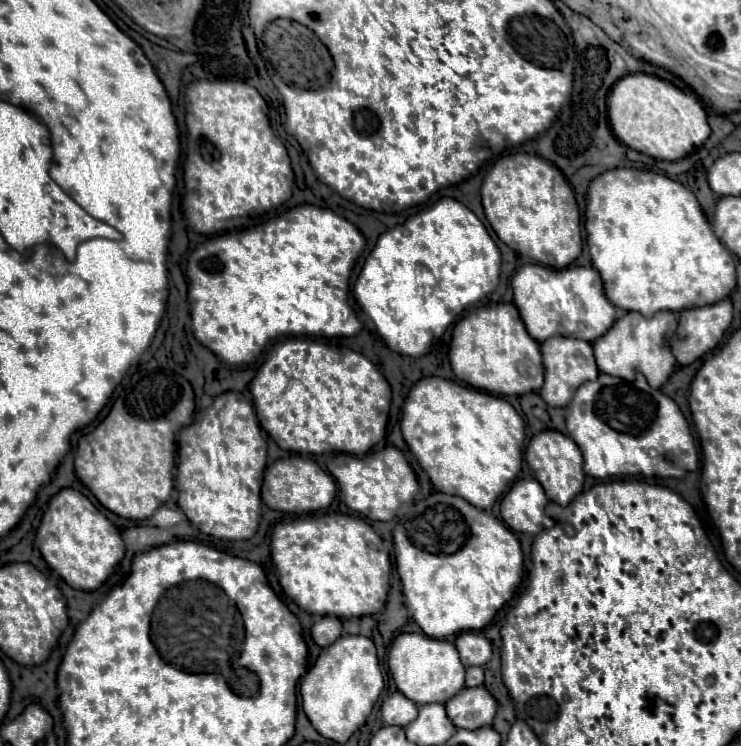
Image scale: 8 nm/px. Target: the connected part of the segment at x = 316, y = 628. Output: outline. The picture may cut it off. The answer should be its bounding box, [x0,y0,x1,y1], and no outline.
[312,615,342,647]

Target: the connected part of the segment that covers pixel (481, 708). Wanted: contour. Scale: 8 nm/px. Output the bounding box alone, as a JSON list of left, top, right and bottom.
[446,687,496,729]

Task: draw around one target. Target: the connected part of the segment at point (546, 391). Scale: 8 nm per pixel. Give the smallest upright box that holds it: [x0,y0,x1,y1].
[540,337,598,407]

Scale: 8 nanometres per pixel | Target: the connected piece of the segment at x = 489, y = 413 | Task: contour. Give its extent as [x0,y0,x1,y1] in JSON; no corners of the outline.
[402,377,526,509]

